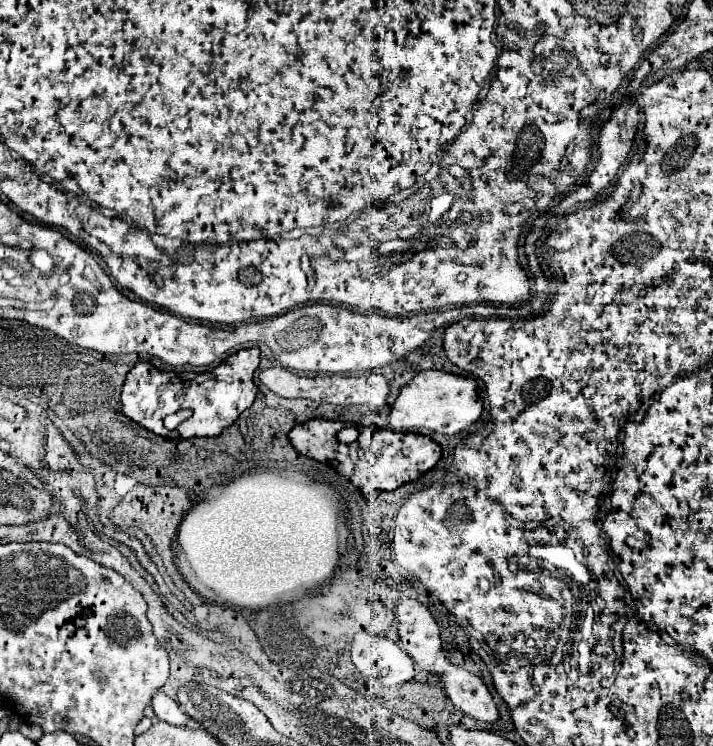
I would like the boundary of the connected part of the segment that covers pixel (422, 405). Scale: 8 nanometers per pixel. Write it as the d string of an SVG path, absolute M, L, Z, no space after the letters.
M425 370L419 372L397 396L389 424L397 432L411 428L427 428L445 436L457 436L461 430L473 426L483 414L483 402L477 394L477 382L467 376L449 374L443 370Z

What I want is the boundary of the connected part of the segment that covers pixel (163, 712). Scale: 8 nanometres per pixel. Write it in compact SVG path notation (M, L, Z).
M157 690L151 698L151 708L155 712L155 716L159 720L165 720L169 724L177 724L183 726L187 724L187 714L183 710L179 710L179 706L175 704L173 698L169 698L163 690Z

